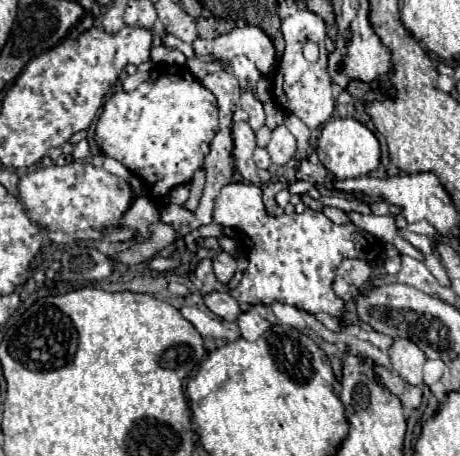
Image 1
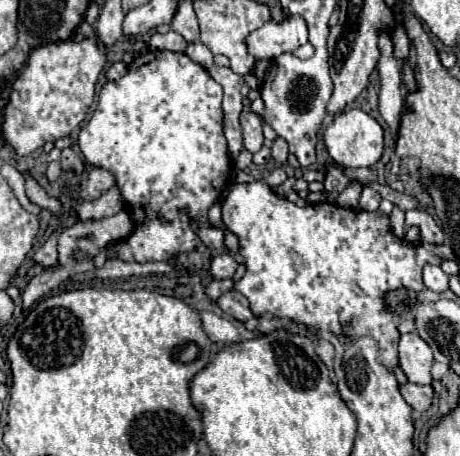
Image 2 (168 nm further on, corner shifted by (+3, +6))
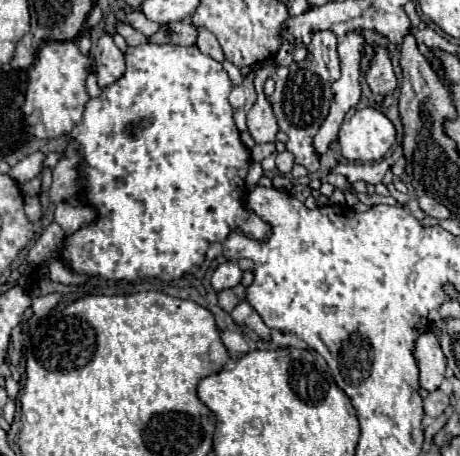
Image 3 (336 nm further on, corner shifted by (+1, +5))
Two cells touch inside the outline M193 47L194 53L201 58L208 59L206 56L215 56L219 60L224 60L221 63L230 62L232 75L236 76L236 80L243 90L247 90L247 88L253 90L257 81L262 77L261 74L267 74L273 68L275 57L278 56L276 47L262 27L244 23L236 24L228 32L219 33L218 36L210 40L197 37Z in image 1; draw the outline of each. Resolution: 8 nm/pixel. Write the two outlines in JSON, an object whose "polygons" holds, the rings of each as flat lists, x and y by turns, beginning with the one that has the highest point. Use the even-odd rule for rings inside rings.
{"polygons":[[[244,23,236,24,228,32,219,33,210,40,197,37,193,47,197,56,204,59,215,56,224,60,221,63,231,63,235,57,247,57,261,74,267,74,273,68,275,57,278,56,276,47,262,27]],[[240,56,233,58,231,62,232,75,236,76,241,89,254,89,257,81,262,77,254,62,250,62,247,57]]]}

